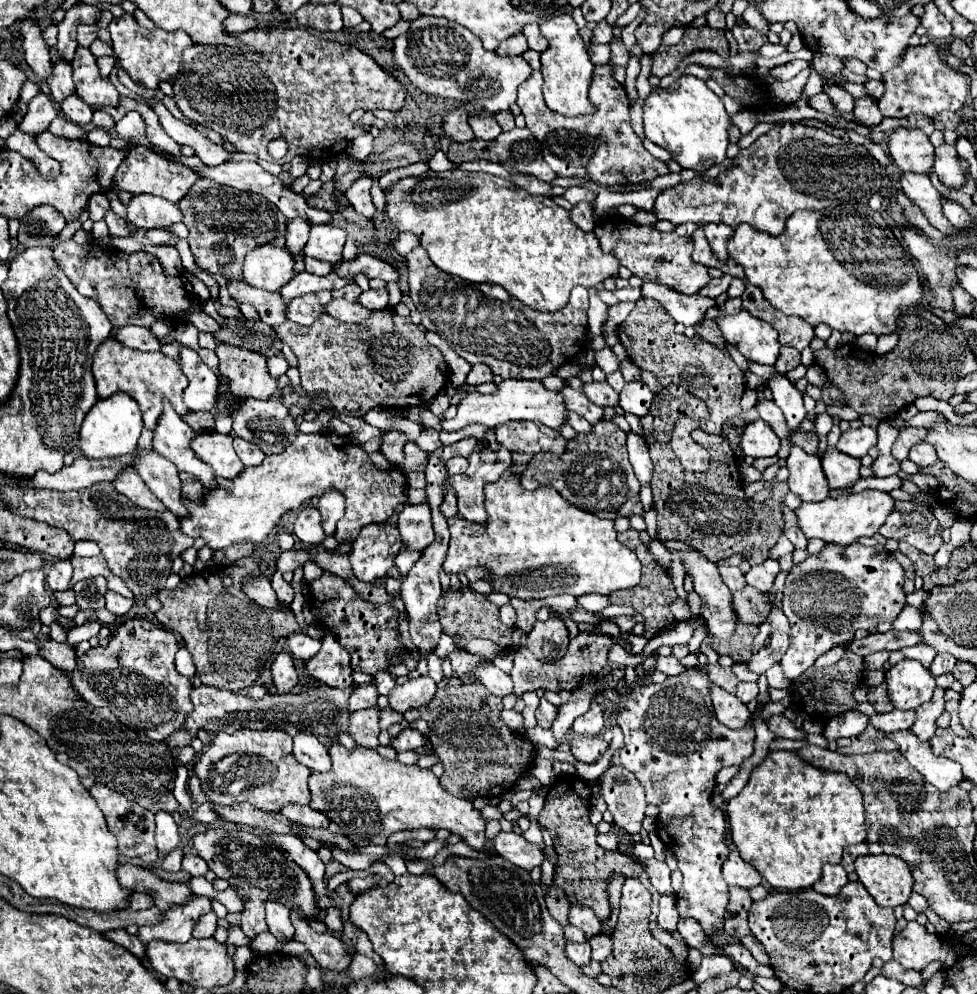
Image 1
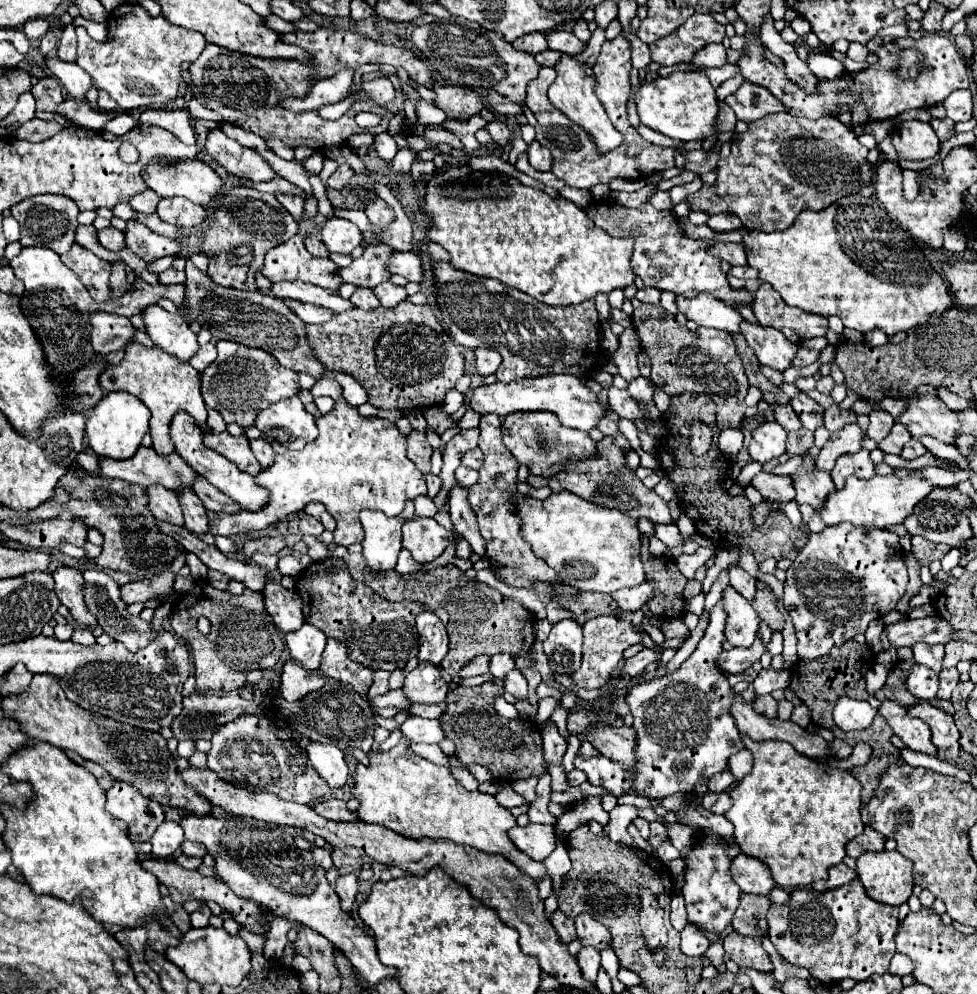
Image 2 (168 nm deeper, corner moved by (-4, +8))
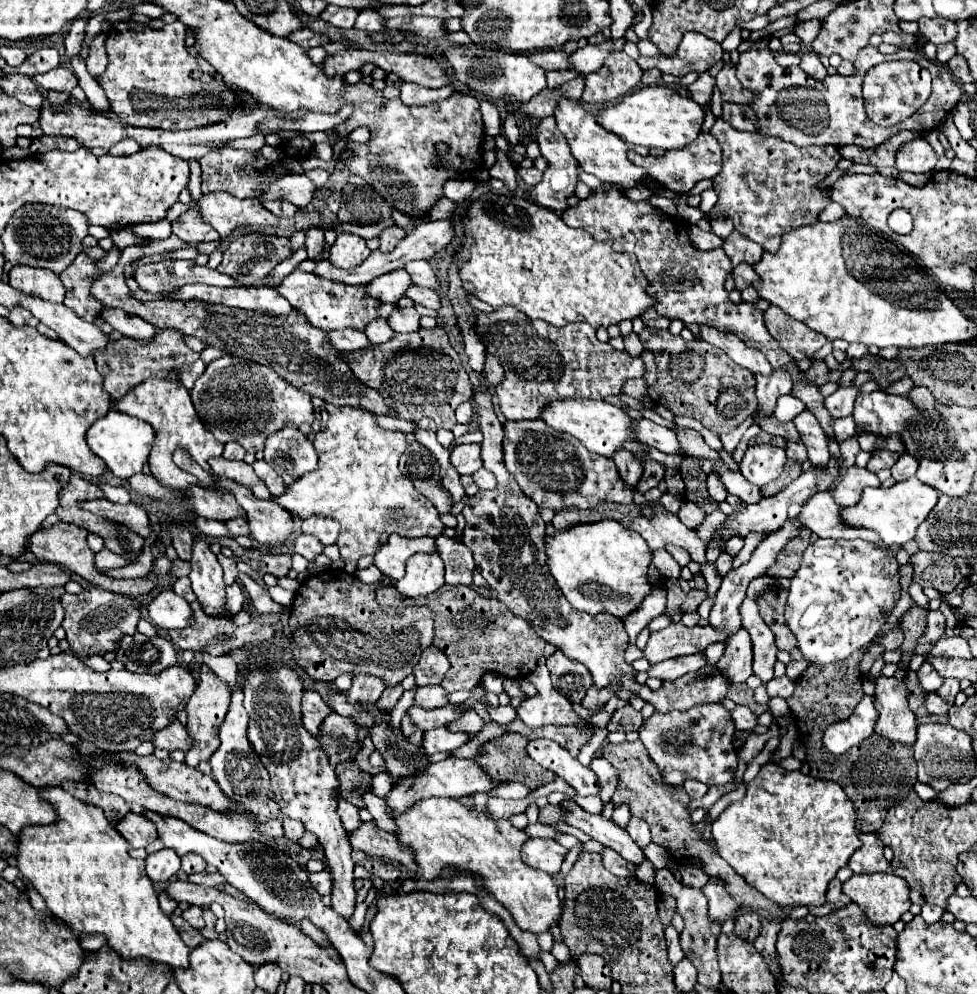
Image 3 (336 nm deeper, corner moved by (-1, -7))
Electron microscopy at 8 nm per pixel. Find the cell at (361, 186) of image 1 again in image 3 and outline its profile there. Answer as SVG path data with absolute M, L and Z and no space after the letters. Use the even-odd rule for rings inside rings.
M393 225L393 227L385 227L379 237L381 237L381 247L379 249L383 253L391 253L395 249L395 245L405 237L405 231L401 227Z

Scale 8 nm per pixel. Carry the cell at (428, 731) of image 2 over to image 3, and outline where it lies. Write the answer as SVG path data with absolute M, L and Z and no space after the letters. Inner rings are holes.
M441 727L441 729L433 729L433 731L425 731L423 747L429 755L433 755L437 751L455 751L457 747L465 745L469 739L471 739L471 735L465 731L449 731L449 729Z

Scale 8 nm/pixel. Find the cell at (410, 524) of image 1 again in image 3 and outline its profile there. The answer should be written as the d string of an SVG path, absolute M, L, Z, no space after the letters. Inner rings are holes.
M439 553L415 555L407 563L405 577L397 581L397 591L409 599L435 593L445 583L443 575L445 575L445 569L443 569L443 561Z

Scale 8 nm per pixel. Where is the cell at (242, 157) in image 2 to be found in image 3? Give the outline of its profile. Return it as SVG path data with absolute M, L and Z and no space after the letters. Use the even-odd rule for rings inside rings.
M283 175L275 183L269 183L261 199L283 199L303 209L311 203L315 191L317 187L313 181L309 181L307 175Z

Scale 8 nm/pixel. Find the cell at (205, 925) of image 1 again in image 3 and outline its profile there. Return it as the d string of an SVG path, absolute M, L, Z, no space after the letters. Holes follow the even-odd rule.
M189 907L187 911L183 911L183 919L187 923L191 923L195 929L201 929L205 923L203 923L203 909L199 907Z

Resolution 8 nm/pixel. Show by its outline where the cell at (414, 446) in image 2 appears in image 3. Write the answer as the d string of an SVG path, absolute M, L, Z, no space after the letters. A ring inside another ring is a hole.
M413 441L407 451L399 459L399 467L405 477L409 477L419 493L423 493L435 509L445 515L451 513L453 501L449 491L441 487L441 475L439 475L439 463L431 455L427 447L423 447L419 441Z

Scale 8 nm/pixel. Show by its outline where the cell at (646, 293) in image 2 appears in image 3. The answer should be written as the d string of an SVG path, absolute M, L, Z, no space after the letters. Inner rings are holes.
M655 309L645 311L645 313L641 315L641 319L643 319L643 323L645 323L647 327L655 327L655 329L669 329L669 325L671 325L671 319L665 319L665 317L659 315Z

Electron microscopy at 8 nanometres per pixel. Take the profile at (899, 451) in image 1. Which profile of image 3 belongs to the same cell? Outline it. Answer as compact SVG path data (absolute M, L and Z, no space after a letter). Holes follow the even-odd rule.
M881 449L881 451L875 451L867 463L867 469L877 473L881 469L891 469L895 465L895 461L899 459L899 453L891 453L887 449Z

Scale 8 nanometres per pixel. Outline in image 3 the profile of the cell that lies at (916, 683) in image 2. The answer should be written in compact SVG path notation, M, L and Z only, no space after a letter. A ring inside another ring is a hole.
M929 693L925 699L925 705L927 705L929 713L933 713L933 715L947 715L949 713L949 703L945 699L941 699L937 693Z

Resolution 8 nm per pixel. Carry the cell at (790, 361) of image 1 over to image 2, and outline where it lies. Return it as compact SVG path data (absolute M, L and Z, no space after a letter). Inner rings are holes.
M800 346L798 352L796 352L796 356L794 356L794 360L792 360L792 366L796 366L796 368L808 366L808 364L812 364L812 362L818 360L818 354L820 354L818 350L810 350L810 348Z

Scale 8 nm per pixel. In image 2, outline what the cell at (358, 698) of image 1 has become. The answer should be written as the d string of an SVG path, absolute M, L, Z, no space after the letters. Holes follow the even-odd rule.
M376 670L376 672L374 672L374 682L372 682L372 686L368 688L366 698L380 696L380 694L388 692L388 676L390 676L390 674L384 672L384 670Z

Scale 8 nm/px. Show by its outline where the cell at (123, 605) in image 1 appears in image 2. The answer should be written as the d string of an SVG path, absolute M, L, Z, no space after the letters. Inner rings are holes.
M164 572L160 576L154 578L146 578L140 582L128 582L120 586L120 600L128 606L134 602L148 602L152 598L158 598L162 594L170 594L172 590L172 582L174 582L174 574L172 572Z

